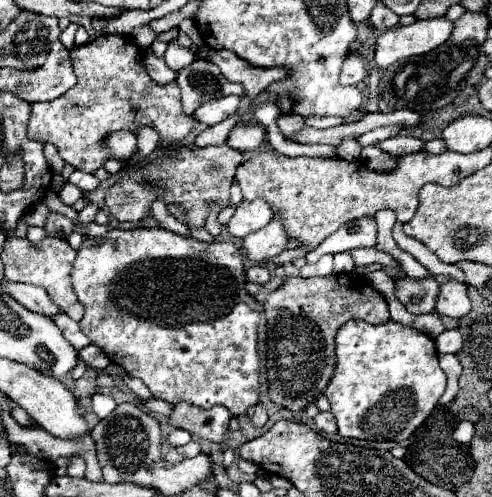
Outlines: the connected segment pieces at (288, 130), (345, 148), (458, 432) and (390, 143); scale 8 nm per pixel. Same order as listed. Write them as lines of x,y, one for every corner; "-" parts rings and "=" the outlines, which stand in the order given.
282,114
282,116
278,116
278,128
282,130
284,138
290,138
290,136
294,136
300,128
304,130
304,128
306,128
306,122
304,122
304,118
298,116
298,114
=
346,139
337,146
336,154
345,160
355,161
361,157
361,150
362,148
357,139
=
460,422
458,428
454,430
454,440
460,441
462,444
468,444
475,433
474,424
472,422
=
394,136
394,138
380,142
378,148
392,156
404,156
404,154
412,154
412,152
422,152
424,140
412,138
412,136

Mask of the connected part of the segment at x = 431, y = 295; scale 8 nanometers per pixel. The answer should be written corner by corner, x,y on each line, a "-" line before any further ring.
394,278
394,294
410,314
428,314
434,310
438,282
428,278

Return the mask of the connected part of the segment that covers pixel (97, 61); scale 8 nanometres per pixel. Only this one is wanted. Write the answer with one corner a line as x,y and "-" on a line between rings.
102,34
86,46
72,48
70,56
78,82
52,102
32,104
30,136
42,144
54,144
60,158
74,168
82,172
96,172
102,168
108,160
108,146
104,140
118,130
138,132
150,126
158,132
162,148
180,146
194,130
194,118
184,114
176,82
158,86
146,74
144,52
132,38

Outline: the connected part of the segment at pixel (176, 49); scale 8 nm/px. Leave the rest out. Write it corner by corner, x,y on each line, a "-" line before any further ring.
170,40
168,42
168,48
166,48
166,56
164,56
166,64
172,68
172,70
180,70
184,68
186,64
190,64
194,60
194,50
190,48
182,48
180,44
176,44
176,40

